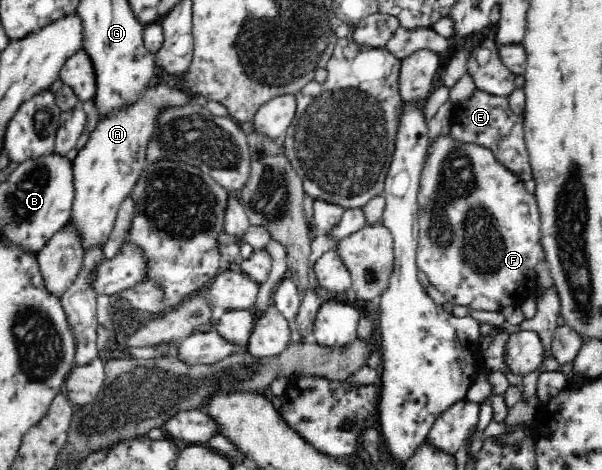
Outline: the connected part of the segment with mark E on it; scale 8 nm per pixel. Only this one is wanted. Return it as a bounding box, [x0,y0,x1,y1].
[450,87,533,183]

